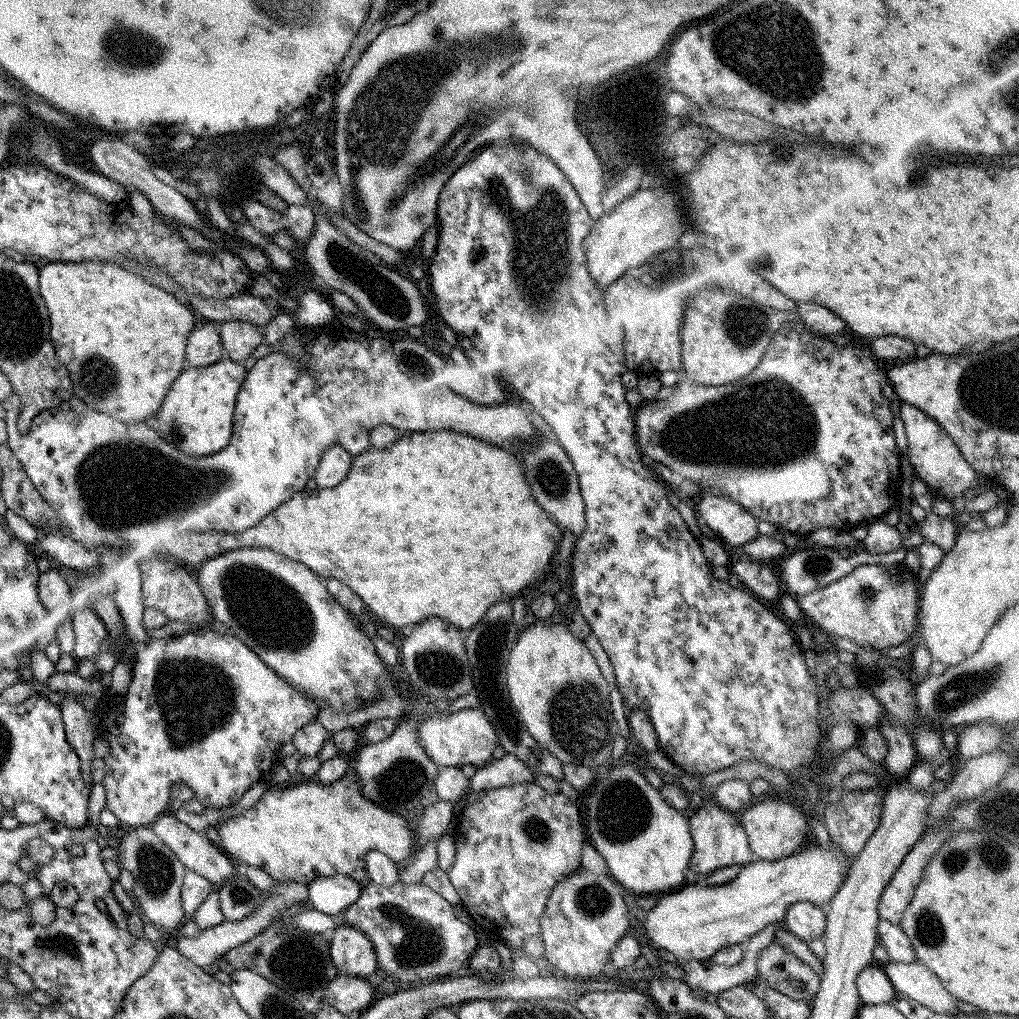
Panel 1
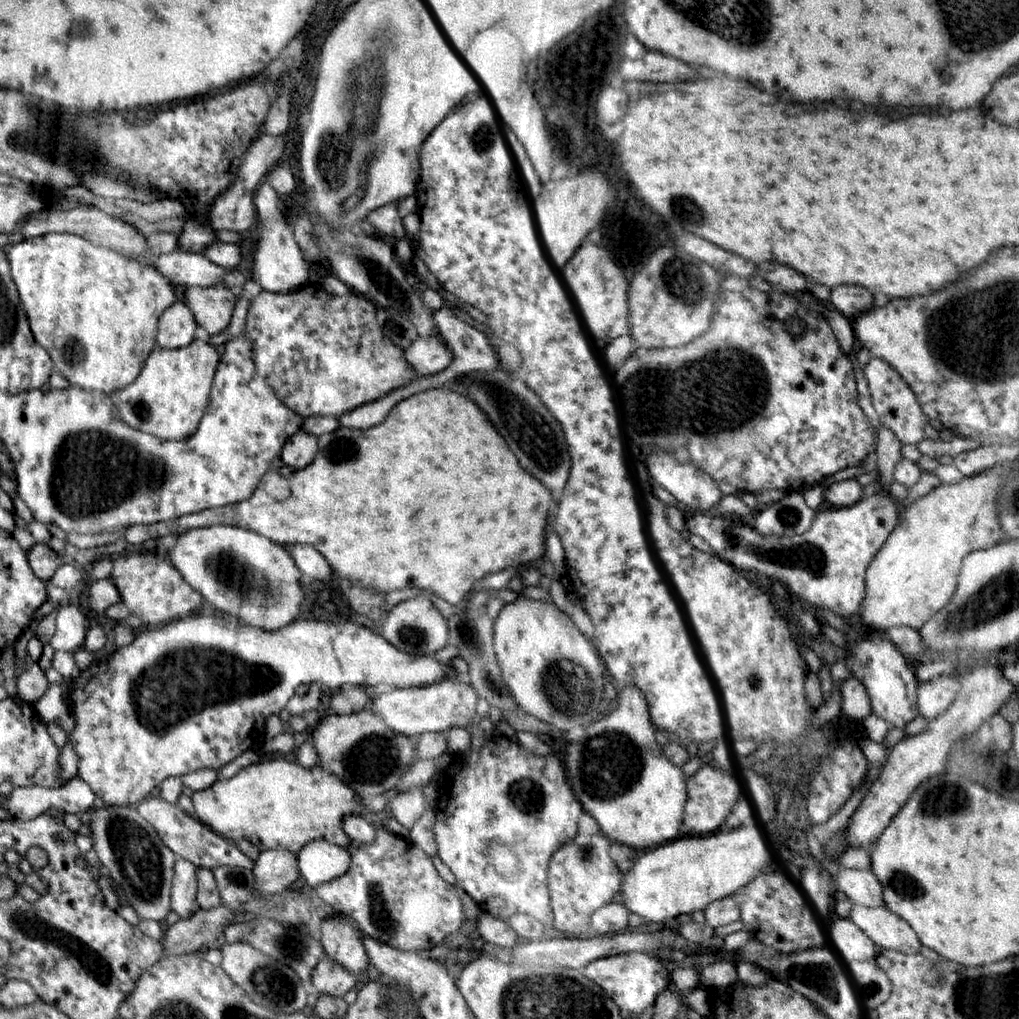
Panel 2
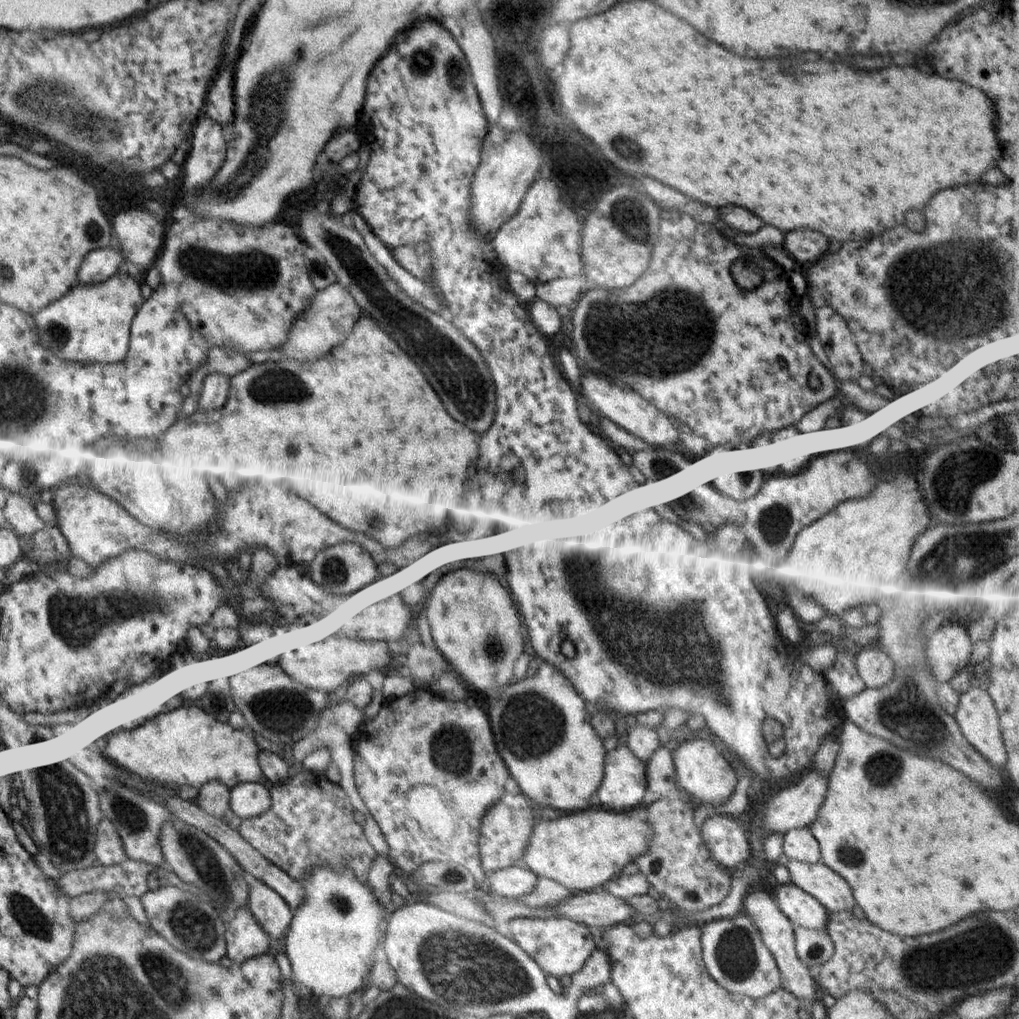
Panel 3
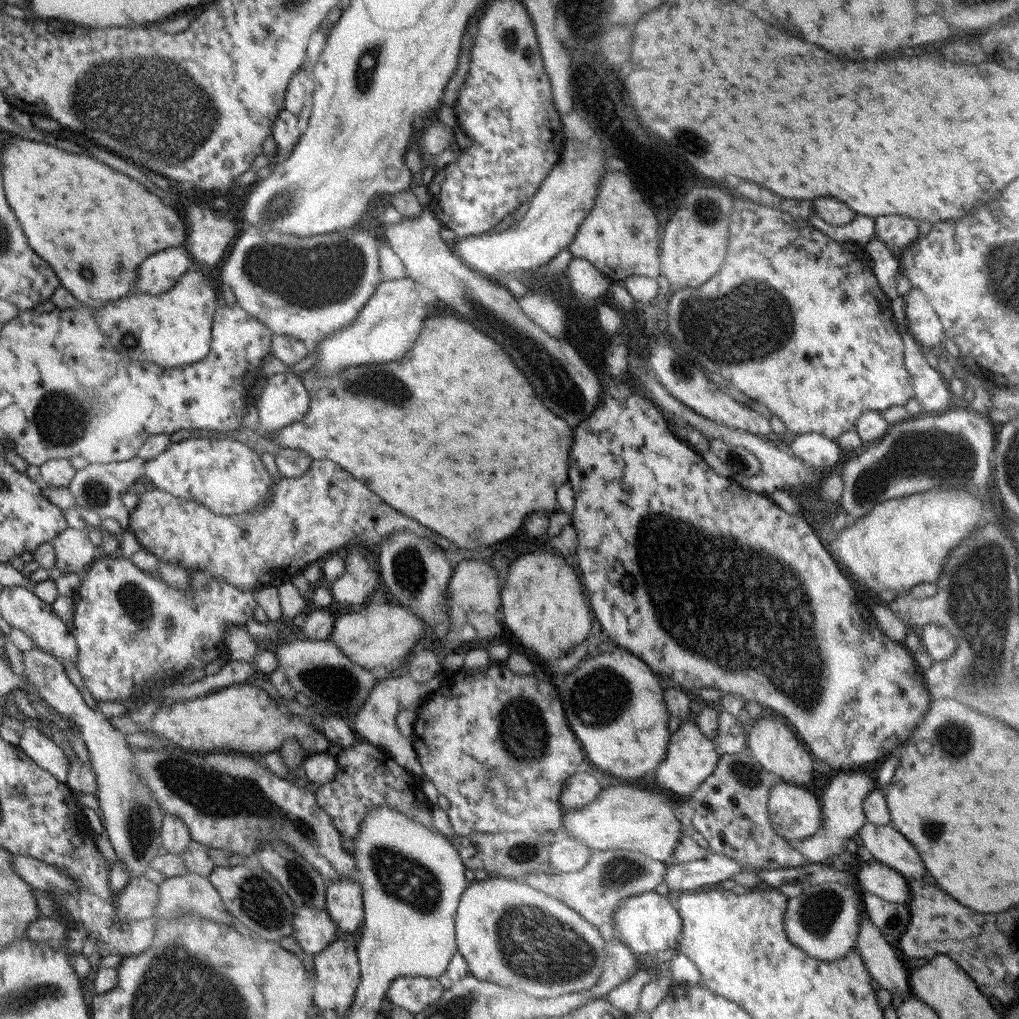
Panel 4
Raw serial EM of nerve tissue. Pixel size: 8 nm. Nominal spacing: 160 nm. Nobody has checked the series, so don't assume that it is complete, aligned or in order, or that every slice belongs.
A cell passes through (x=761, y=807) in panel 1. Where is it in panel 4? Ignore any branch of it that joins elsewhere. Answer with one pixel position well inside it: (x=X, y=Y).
(x=782, y=752)

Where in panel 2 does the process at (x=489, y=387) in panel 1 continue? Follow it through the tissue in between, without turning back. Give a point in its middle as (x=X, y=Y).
(x=428, y=356)

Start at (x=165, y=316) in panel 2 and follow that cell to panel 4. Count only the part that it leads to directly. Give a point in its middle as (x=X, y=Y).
(x=158, y=274)

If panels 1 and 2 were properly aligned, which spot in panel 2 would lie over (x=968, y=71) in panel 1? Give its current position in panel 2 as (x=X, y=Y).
(x=922, y=14)

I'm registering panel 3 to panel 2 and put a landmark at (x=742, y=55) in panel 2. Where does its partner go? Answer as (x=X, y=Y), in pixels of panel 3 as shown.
(x=697, y=0)

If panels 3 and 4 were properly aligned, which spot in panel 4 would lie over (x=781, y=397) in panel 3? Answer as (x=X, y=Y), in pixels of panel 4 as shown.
(x=864, y=389)

